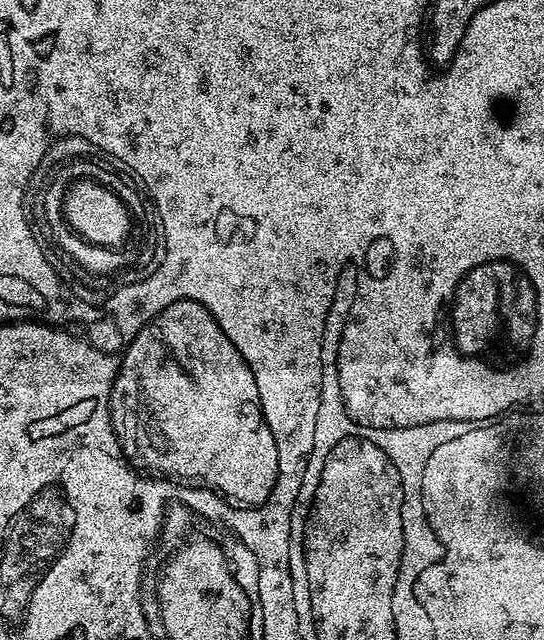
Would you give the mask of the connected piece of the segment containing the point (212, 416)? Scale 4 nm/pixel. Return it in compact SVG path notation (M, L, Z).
M177 295L177 299L169 299L169 303L161 303L117 351L101 351L101 355L117 355L117 367L113 367L113 379L109 379L109 391L105 391L105 427L109 427L109 435L113 435L113 443L117 443L117 455L121 455L121 463L125 463L125 471L129 475L137 475L137 479L149 479L149 483L169 483L169 487L181 487L181 491L189 491L189 495L213 495L221 507L229 507L229 511L253 511L257 507L273 503L273 495L277 495L277 483L281 483L281 443L277 443L277 431L273 431L273 423L269 423L269 415L265 415L265 399L261 399L261 383L257 383L257 371L253 371L253 363L245 359L245 351L233 343L233 335L221 327L221 319L213 315L213 307L209 303L201 303L201 299L193 299L193 295Z

